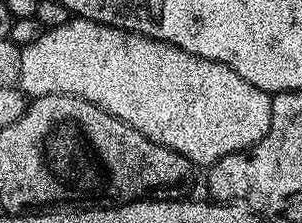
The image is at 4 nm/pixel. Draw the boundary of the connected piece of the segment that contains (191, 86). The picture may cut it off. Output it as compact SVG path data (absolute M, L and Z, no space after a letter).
M73 18L65 22L65 26L44 30L37 42L29 42L29 46L22 50L18 87L28 97L61 94L93 102L109 115L133 126L133 130L145 134L145 138L169 150L177 150L177 154L189 158L193 165L213 165L229 154L251 148L267 136L272 93L245 82L245 78L229 70L227 64L197 58L197 54L189 54L163 40L128 32L125 28Z

